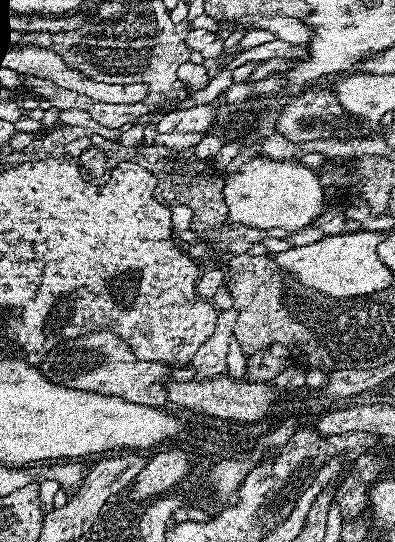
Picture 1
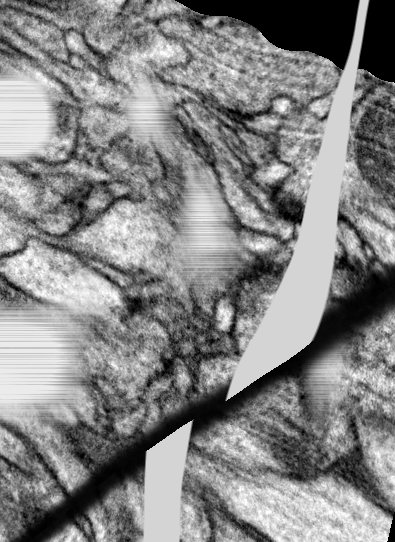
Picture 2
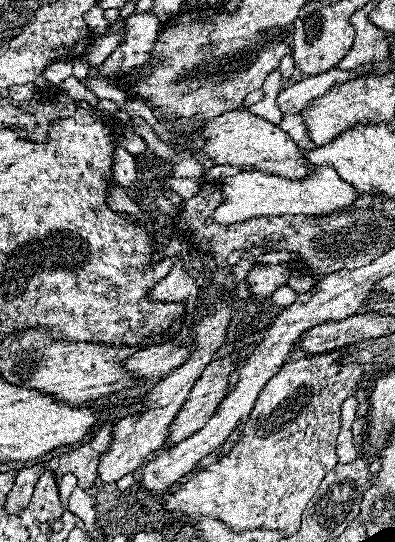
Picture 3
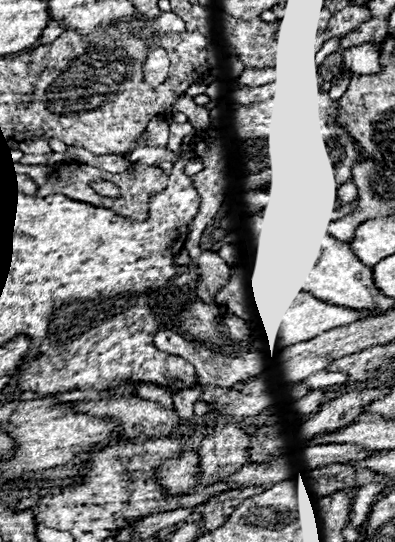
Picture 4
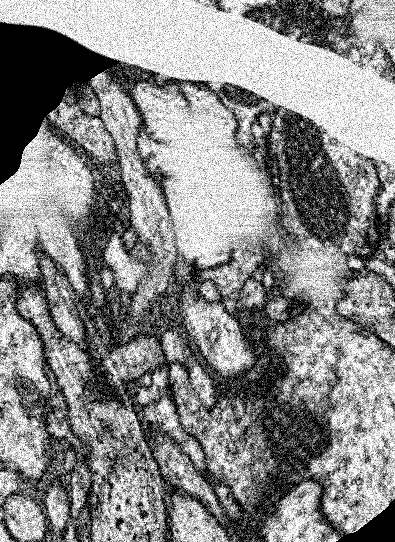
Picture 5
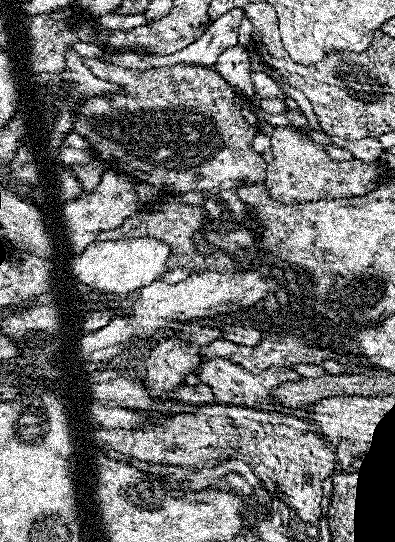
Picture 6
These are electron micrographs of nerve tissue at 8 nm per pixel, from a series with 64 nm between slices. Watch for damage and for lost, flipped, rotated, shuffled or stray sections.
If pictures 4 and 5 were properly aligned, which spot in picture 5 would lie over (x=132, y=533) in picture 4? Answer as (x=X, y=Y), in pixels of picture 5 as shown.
(x=83, y=497)

